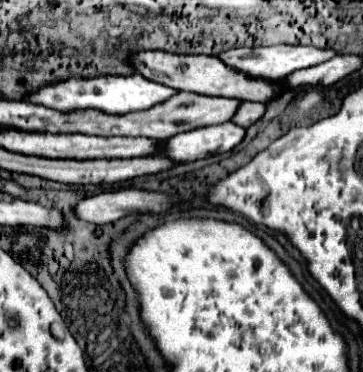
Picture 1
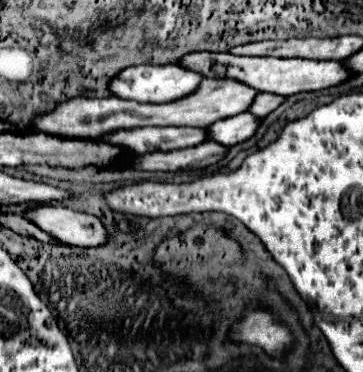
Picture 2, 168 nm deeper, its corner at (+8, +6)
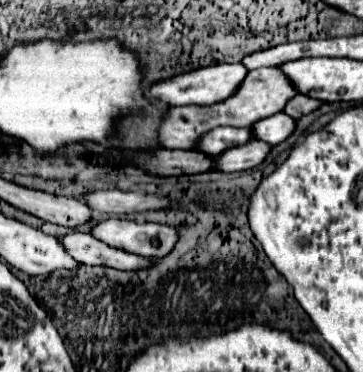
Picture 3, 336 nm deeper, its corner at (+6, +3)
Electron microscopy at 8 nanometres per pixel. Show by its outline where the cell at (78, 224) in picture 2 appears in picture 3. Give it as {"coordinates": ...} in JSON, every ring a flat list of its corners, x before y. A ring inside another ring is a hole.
{"coordinates":[[102,220,90,228,96,240,144,258,162,258,176,244,176,232,162,224,134,222,134,220]]}

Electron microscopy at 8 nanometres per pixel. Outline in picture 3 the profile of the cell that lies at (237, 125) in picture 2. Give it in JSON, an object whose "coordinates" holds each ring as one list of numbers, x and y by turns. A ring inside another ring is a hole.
{"coordinates":[[278,112,266,120,260,120,258,124,254,124,254,140,262,140,270,146,286,140,290,136,290,132,294,130,294,124,296,120]]}

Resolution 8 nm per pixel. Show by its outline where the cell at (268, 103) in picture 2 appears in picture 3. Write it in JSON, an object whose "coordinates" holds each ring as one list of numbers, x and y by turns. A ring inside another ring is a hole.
{"coordinates":[[298,94,298,96,290,98,290,102,288,102,286,108,284,108,284,114,292,116,292,118,300,118,300,116,310,114,312,110,316,110,320,104,322,104,322,102,318,102,318,100,314,100,314,98,308,98,308,96]]}

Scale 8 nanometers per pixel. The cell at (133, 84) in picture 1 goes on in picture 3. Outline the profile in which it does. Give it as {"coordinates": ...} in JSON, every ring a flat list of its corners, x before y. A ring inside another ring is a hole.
{"coordinates":[[214,64,214,66,206,66,206,68,196,68,190,72,176,74,172,78,158,80,156,84,150,86,150,94,152,94,152,98,166,102,168,106,188,106,188,104,206,106,206,104,220,102,220,100,228,98,230,94,234,94,238,84,246,76,246,72,248,70,242,64]]}

